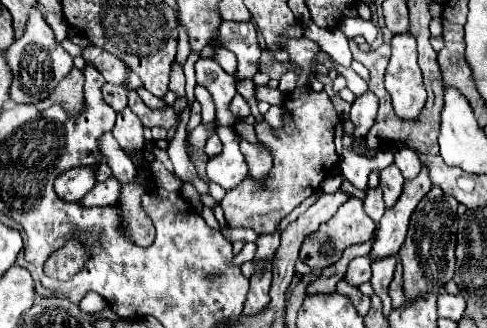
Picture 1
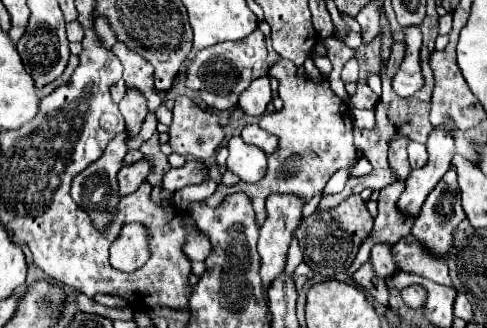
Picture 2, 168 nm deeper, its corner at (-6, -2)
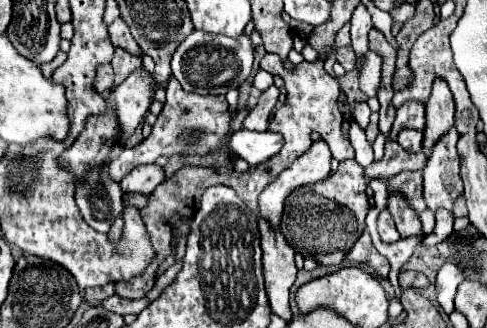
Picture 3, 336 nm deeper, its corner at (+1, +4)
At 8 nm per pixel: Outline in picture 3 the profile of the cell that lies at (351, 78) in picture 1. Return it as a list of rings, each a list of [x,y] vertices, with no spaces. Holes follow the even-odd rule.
[[[365,101],[353,103],[353,117],[363,129],[367,129],[367,125],[369,125],[369,115],[371,115],[371,109],[369,109],[369,105]]]

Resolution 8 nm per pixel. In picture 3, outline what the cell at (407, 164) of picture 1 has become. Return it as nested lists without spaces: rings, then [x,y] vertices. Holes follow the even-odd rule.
[[[403,129],[399,133],[399,145],[403,149],[409,149],[411,153],[419,153],[421,151],[421,143],[423,143],[423,133],[415,131],[415,129]]]

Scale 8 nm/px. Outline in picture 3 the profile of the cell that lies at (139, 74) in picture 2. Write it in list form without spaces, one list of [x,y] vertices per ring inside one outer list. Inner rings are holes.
[[[115,19],[113,25],[109,27],[109,41],[117,49],[127,49],[127,53],[133,53],[135,57],[141,57],[143,51],[135,43],[135,39],[129,33],[129,27],[123,23],[123,19]]]

